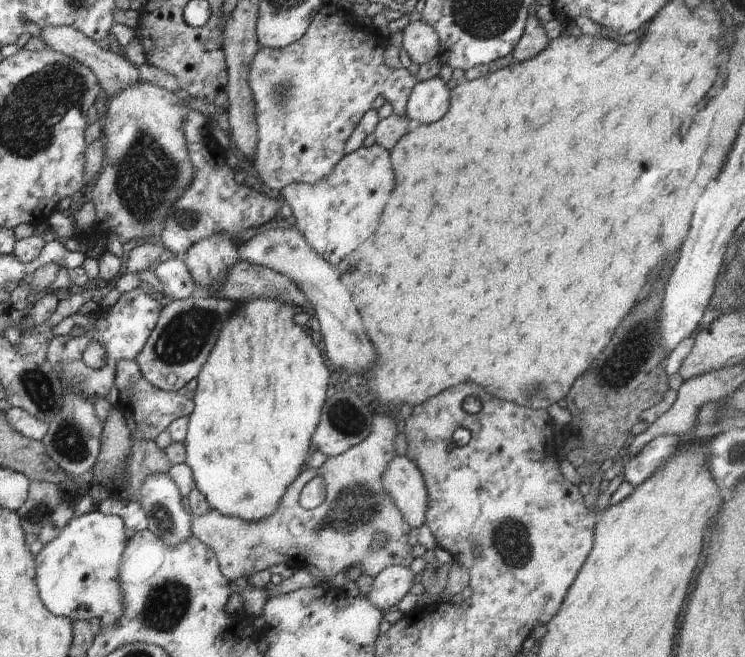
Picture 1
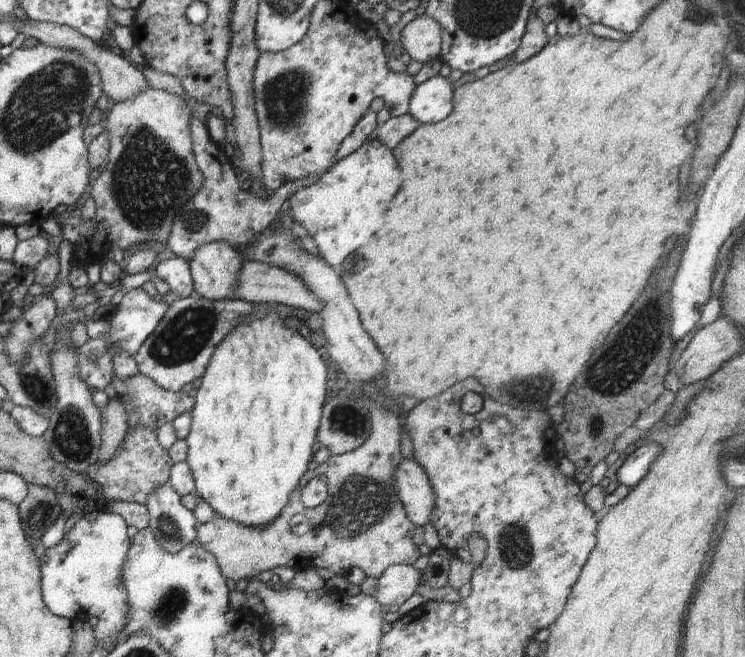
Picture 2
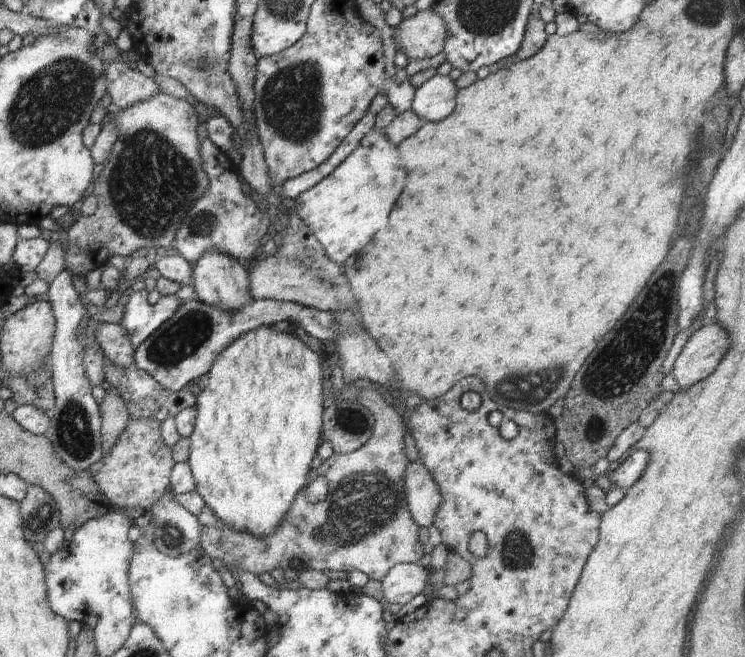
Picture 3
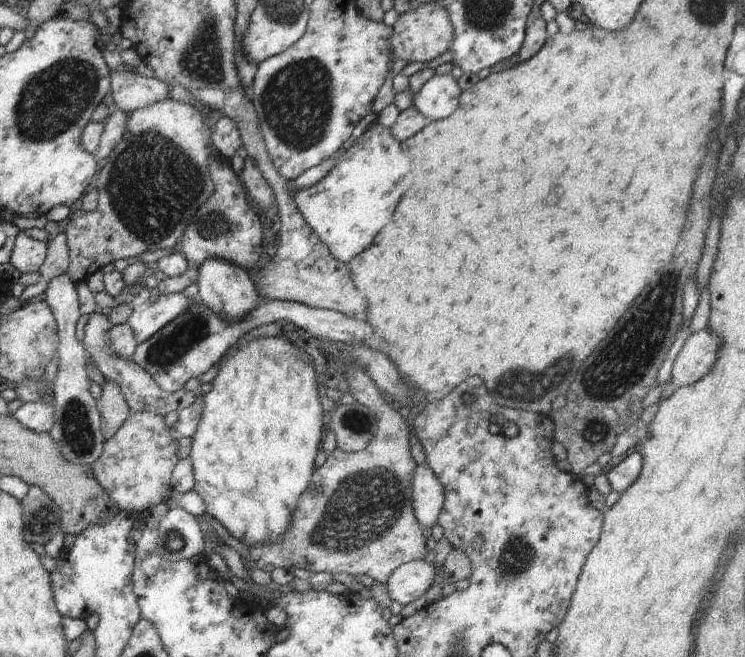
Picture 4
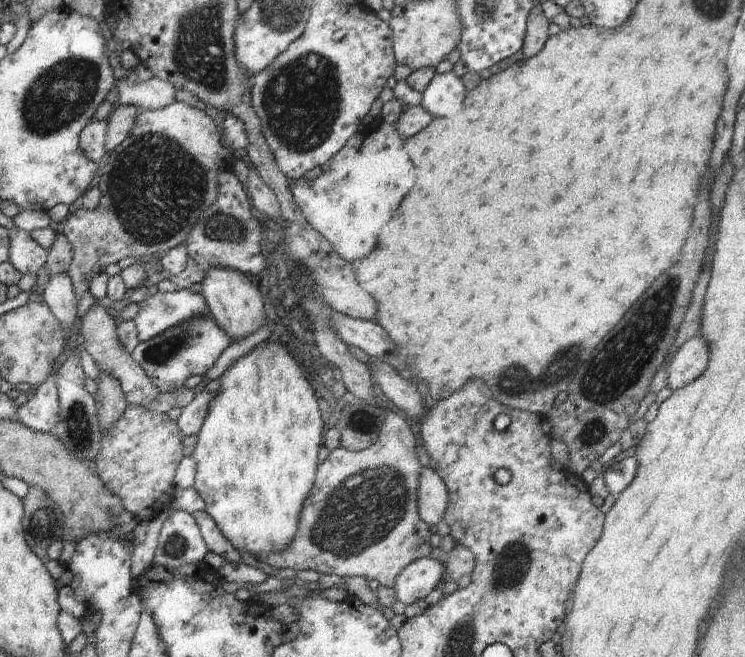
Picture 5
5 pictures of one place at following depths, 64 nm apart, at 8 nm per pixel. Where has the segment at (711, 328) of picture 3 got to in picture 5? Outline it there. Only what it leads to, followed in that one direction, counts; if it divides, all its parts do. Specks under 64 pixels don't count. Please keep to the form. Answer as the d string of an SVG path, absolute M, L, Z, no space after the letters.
M699 332L673 354L668 366L668 385L673 392L697 380L708 366L710 348Z

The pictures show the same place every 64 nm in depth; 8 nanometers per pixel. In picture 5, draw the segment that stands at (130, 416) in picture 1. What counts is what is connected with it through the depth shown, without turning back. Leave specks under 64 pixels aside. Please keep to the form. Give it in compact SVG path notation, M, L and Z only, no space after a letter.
M97 301L82 316L80 321L82 323L82 338L84 338L83 346L86 352L92 356L100 372L106 372L106 374L110 374L112 378L118 380L128 405L142 406L146 410L168 415L173 408L184 409L194 400L196 394L194 394L192 389L183 387L175 392L164 393L150 382L150 378L146 375L146 372L132 360L131 354L128 354L122 348L122 344L118 342L115 321Z

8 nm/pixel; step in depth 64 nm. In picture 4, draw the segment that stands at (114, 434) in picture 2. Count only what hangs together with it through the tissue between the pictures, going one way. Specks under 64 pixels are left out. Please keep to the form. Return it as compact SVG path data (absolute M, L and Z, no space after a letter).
M106 381L101 388L102 396L97 399L97 408L101 417L102 435L105 441L110 440L118 432L118 428L126 422L131 411L120 388L114 382Z

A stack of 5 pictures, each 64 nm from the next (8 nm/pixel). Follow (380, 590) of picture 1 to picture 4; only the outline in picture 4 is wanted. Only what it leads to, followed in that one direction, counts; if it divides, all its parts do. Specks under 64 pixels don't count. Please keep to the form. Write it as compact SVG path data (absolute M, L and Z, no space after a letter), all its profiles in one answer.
M426 560L408 562L398 566L386 580L390 599L403 607L420 598L436 582L437 567Z

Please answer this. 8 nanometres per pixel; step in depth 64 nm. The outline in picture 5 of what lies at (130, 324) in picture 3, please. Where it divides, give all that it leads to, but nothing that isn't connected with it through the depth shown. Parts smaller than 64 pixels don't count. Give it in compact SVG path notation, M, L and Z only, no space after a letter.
M190 289L172 293L157 293L154 296L148 296L142 302L138 302L139 311L132 320L138 332L139 341L147 342L150 338L158 336L174 324L180 324L184 320L190 320L194 316L206 316L209 314L206 302L202 294L194 294Z

